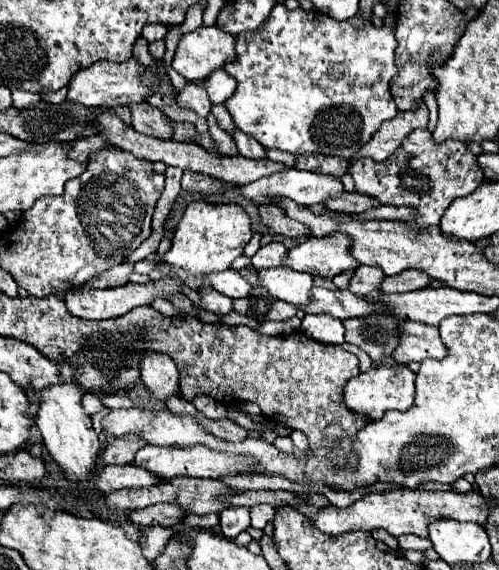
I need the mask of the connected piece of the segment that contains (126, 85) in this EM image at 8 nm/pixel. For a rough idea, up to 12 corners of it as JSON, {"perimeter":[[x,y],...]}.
{"perimeter":[[136,58],[94,62],[70,78],[66,100],[86,108],[144,102]]}

